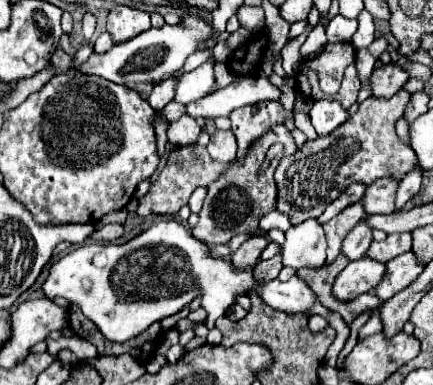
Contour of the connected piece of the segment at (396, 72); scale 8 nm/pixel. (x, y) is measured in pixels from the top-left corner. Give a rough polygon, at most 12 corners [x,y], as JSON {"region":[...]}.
{"region":[[396,62],[374,68],[372,96],[390,98],[408,80]]}

